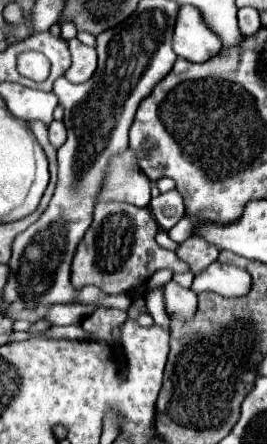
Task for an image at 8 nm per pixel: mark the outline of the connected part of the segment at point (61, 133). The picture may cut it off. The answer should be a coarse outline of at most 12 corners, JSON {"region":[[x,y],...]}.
{"region":[[63,121],[49,125],[49,139],[57,149],[65,143]]}

